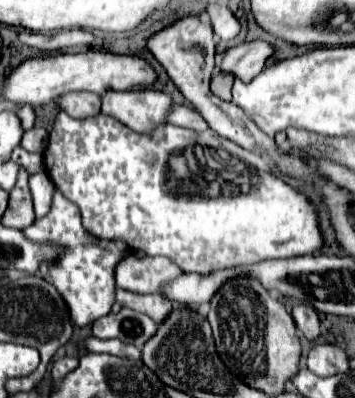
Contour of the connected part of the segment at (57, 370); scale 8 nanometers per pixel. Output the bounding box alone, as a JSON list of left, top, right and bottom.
[51,358,79,382]

